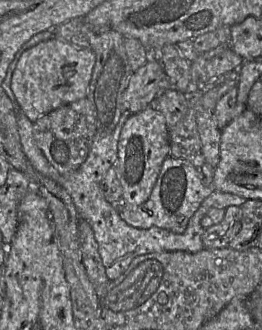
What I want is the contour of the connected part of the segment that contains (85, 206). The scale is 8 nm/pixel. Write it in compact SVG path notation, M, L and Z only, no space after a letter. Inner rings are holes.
M20 109L16 114L18 132L25 155L39 173L53 179L69 193L79 218L86 220L93 230L94 238L98 244L98 252L109 280L119 278L127 270L132 260L140 255L166 251L184 251L188 253L201 251L204 249L202 235L205 231L201 225L201 220L208 211L212 208L226 209L229 206L240 207L246 201L243 197L232 193L213 191L201 203L200 207L190 218L186 230L181 234L176 234L159 227L139 229L127 224L121 218L114 204L108 202L104 198L100 189L100 180L104 178L107 171L118 160L118 141L122 127L130 114L132 114L130 111L124 111L122 113L117 126L111 134L107 136L95 134L86 160L77 170L68 174L61 174L46 159L34 140L33 123L28 119L24 112Z

